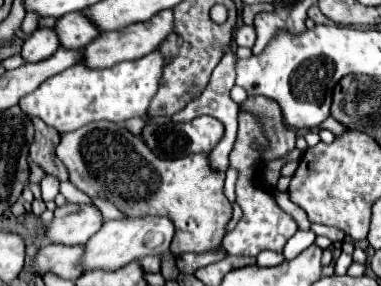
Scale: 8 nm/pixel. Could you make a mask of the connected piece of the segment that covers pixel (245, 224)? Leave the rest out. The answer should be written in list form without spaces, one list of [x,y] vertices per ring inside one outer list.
[[[240,113],[240,117],[238,117],[238,139],[236,139],[236,145],[230,153],[230,167],[236,167],[240,171],[240,177],[236,183],[236,203],[240,205],[244,215],[238,221],[238,225],[230,233],[226,233],[224,241],[222,241],[222,247],[228,251],[228,255],[256,257],[260,251],[266,251],[266,249],[282,253],[286,241],[298,231],[296,221],[276,205],[272,191],[262,187],[262,179],[258,179],[260,177],[258,161],[262,155],[250,147],[252,141],[266,145],[266,139],[262,135],[258,121],[250,113]]]

